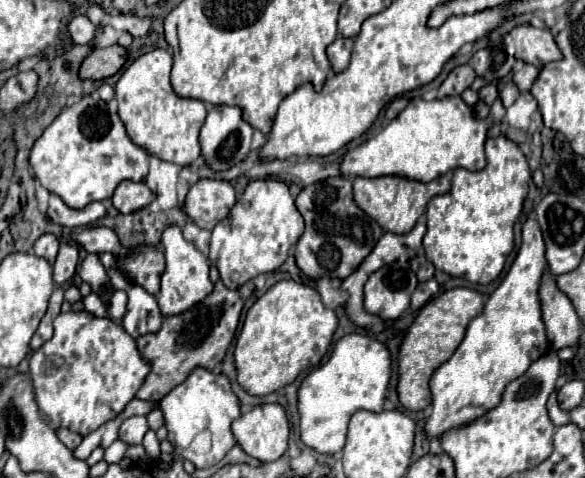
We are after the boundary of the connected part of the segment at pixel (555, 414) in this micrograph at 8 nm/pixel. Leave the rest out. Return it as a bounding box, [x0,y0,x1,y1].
[547,392,569,426]

